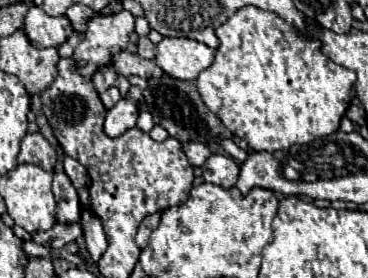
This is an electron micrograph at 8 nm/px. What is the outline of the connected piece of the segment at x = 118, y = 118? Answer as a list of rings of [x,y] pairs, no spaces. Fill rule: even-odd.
[[[120,98],[106,114],[104,132],[112,138],[124,134],[128,128],[134,128],[138,120],[138,104],[132,98]]]

